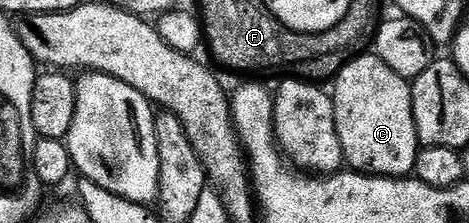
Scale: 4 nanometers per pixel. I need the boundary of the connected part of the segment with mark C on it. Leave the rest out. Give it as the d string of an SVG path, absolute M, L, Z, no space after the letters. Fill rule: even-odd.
M360 54L352 60L340 73L336 76L336 85L330 88L332 105L334 106L334 122L338 130L338 138L342 142L342 150L344 151L345 165L351 171L361 173L365 176L382 176L385 178L404 178L409 175L416 167L416 156L420 153L422 147L420 143L420 135L416 133L416 123L414 122L414 110L412 109L412 89L409 81L404 80L398 74L394 74L394 70L390 70L390 66L386 66L386 62L382 62L380 57L375 54Z

